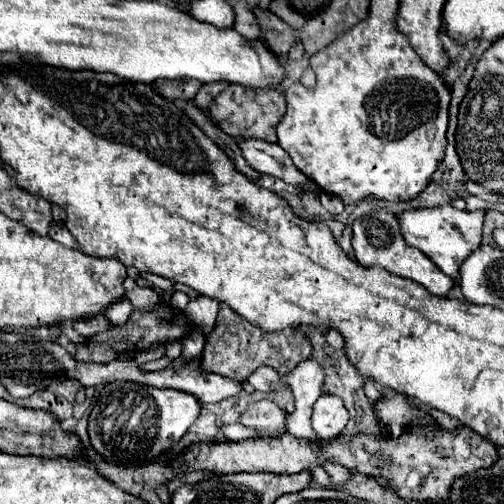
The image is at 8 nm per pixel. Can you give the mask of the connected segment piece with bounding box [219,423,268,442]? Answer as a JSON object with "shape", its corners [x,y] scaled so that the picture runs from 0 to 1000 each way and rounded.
{"shape":[[[460,839],[460,841],[435,841],[442,861],[446,867],[456,871],[458,875],[482,875],[492,873],[494,869],[502,873],[512,873],[514,869],[530,869],[528,863],[518,863],[508,853],[500,853],[496,849],[488,849],[474,839]]]}

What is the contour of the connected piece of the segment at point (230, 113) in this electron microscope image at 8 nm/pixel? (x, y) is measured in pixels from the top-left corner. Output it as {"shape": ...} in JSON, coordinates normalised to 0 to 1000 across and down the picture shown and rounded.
{"shape":[[[454,167],[438,187],[431,187],[411,218],[423,242],[462,274],[518,274],[530,282],[550,282],[550,246],[565,222],[565,187],[554,179],[494,179],[474,167]]]}

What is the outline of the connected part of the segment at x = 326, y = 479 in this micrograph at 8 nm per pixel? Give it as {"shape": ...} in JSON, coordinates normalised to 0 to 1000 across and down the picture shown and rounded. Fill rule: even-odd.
{"shape":[[[617,927],[613,933],[619,938],[621,954],[627,962],[651,970],[659,968],[657,948],[639,927]]]}

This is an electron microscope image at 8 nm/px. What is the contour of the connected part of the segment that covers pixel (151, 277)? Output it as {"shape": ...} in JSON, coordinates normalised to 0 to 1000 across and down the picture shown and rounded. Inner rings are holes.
{"shape":[[[280,544],[304,571],[315,571],[315,575],[343,575],[343,560],[323,552],[323,548],[308,548],[308,544]]]}

